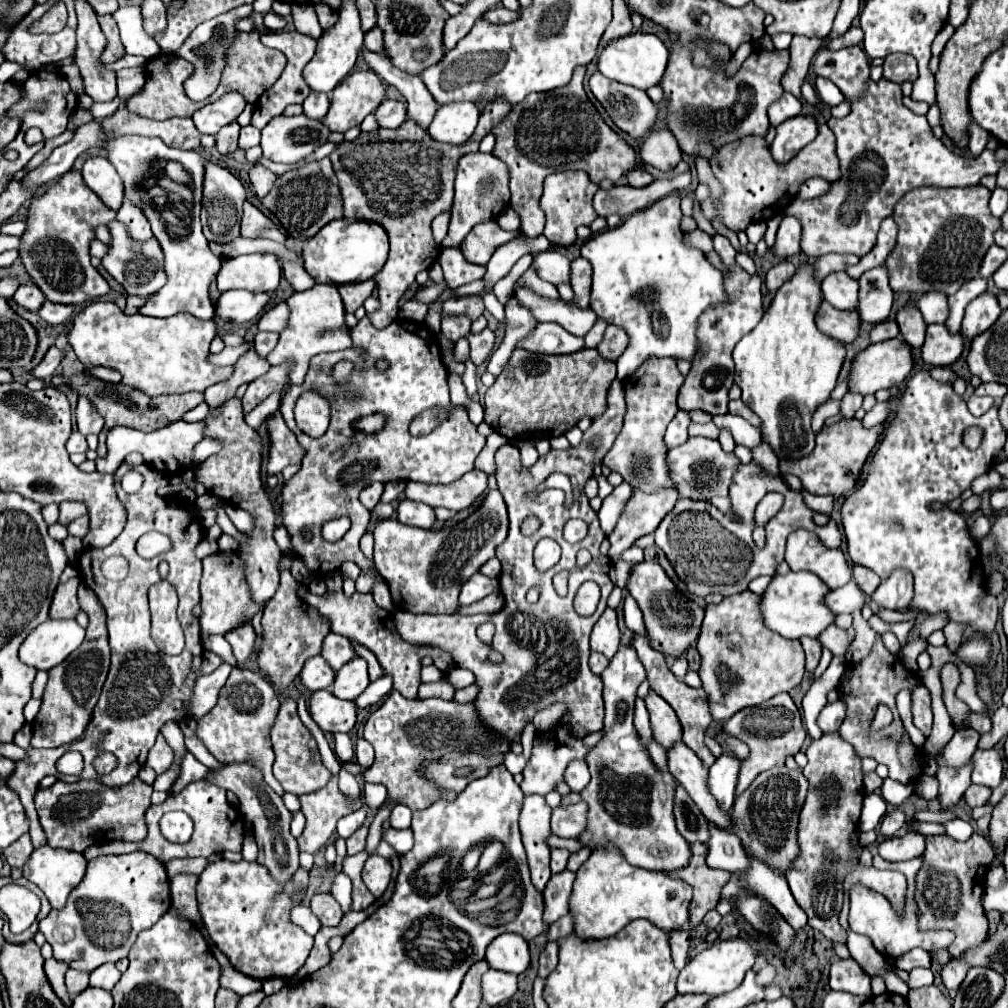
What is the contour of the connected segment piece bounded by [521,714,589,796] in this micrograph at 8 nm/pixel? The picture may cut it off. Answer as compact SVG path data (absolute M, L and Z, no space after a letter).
M567 714L561 716L561 720L557 722L555 728L543 732L543 734L537 734L535 742L533 742L533 756L531 760L527 762L525 770L523 770L523 782L521 782L521 790L525 794L541 794L545 796L547 792L551 792L555 788L557 782L563 780L563 772L567 768L567 764L575 758L583 760L589 752L589 748L583 744L583 740L577 740L577 738L571 738L571 730L567 726Z

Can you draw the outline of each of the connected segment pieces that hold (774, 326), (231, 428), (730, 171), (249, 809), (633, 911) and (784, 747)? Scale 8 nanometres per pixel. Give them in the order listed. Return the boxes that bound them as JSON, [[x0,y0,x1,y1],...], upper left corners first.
[[733,262,845,460],[197,398,275,530],[701,124,841,232],[205,762,299,882],[569,846,691,940],[723,692,807,796]]

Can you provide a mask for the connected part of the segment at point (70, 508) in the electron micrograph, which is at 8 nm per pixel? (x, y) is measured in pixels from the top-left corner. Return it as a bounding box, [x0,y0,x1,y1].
[59,502,87,524]

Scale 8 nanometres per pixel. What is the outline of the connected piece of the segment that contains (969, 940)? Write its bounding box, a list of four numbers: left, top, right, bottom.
[915,832,995,958]

